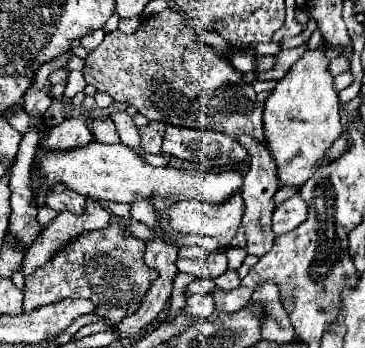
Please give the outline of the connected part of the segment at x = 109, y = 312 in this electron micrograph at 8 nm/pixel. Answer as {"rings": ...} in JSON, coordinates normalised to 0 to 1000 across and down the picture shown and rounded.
{"rings":[[[301,635],[301,647],[290,658],[279,658],[279,664],[225,675],[219,687],[181,704],[121,767],[99,773],[88,796],[71,802],[66,894],[93,894],[104,882],[159,871],[170,859],[247,859],[268,882],[268,894],[258,894],[258,899],[274,905],[285,922],[296,922],[290,934],[301,934],[301,940],[323,934],[340,911],[351,911],[351,905],[362,905],[362,899],[373,899],[384,888],[384,876],[395,865],[395,848],[405,842],[411,819],[433,796],[433,779],[395,756],[395,716],[400,716],[395,693],[345,681],[340,675],[340,647],[329,647],[323,635]]]}

